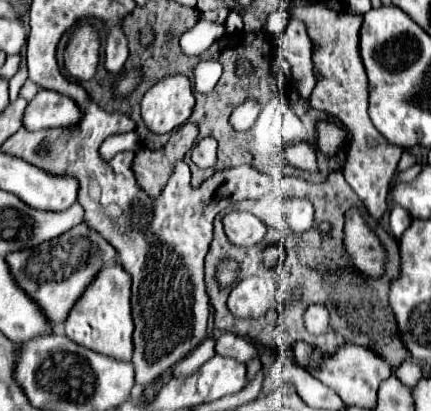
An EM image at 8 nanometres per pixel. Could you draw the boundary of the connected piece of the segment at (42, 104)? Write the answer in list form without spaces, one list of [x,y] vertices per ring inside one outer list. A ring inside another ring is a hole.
[[[40,90],[26,108],[24,128],[26,130],[48,130],[48,128],[72,128],[82,120],[78,104],[60,92]]]

